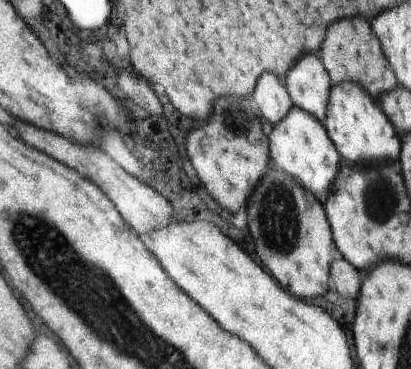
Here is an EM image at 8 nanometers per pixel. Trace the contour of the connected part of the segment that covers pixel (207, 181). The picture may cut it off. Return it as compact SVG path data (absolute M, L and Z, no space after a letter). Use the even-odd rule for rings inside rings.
M224 96L220 102L216 102L216 110L212 110L212 118L202 128L192 128L186 136L188 144L188 156L204 182L206 190L216 198L216 202L236 212L250 196L252 188L262 182L268 174L268 138L262 132L260 118L246 120L242 114L242 104L246 98L236 96ZM236 108L236 110L230 110Z

